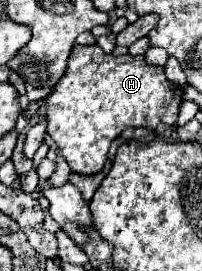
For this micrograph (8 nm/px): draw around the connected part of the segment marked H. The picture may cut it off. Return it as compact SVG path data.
M75 45L69 57L69 65L65 75L55 85L53 93L45 99L45 119L47 119L47 133L57 143L57 149L61 157L69 163L73 173L79 175L95 175L103 169L109 145L115 137L121 135L127 127L145 127L155 129L159 123L175 125L179 105L183 101L183 89L175 83L171 83L165 77L165 71L161 67L153 67L145 61L143 55L107 55L97 45Z

